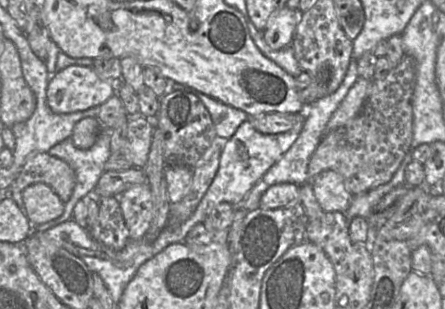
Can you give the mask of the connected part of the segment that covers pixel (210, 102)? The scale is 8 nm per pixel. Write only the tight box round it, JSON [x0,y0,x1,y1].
[166,80,250,138]

